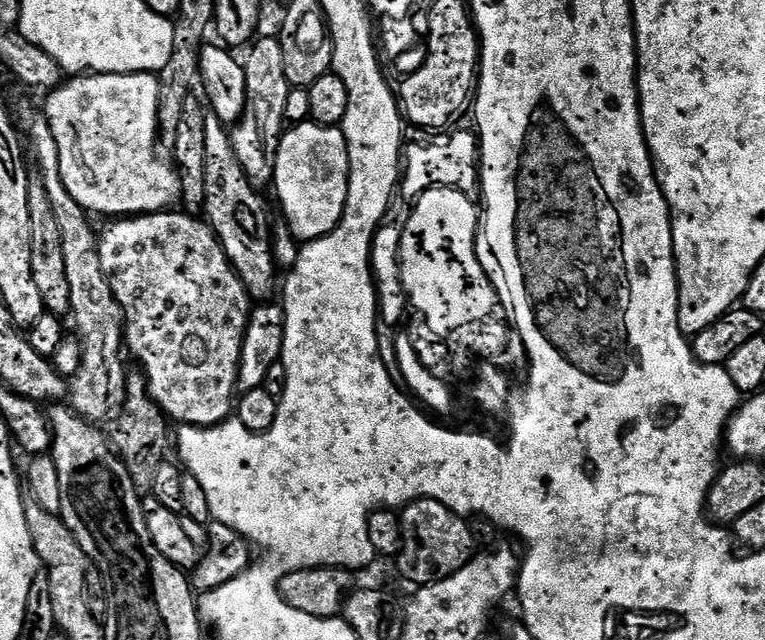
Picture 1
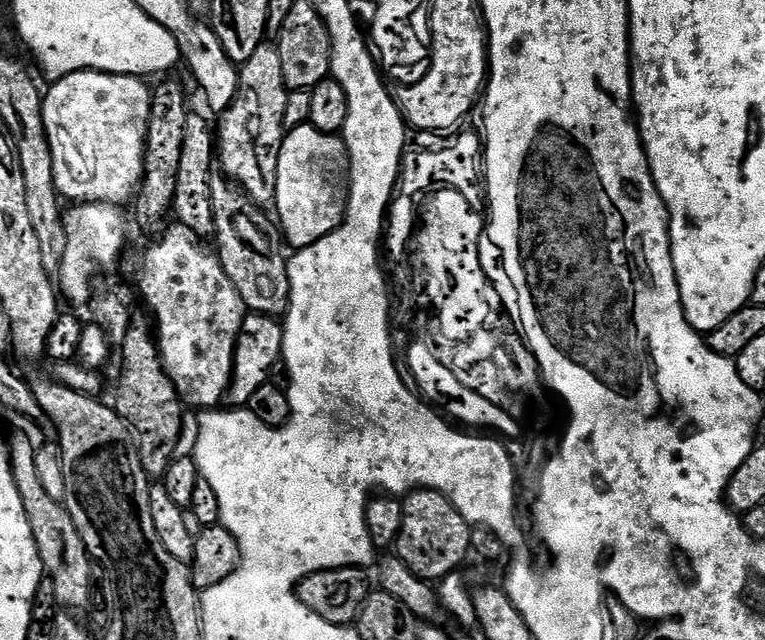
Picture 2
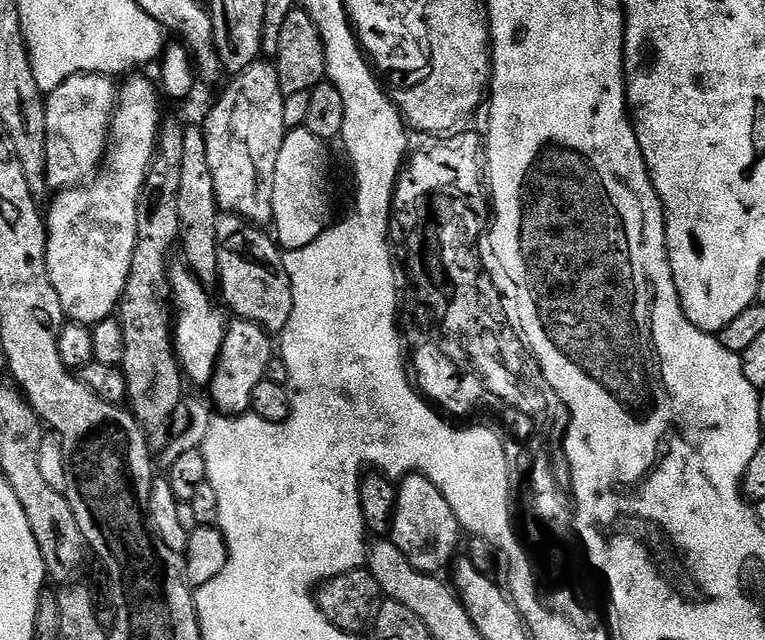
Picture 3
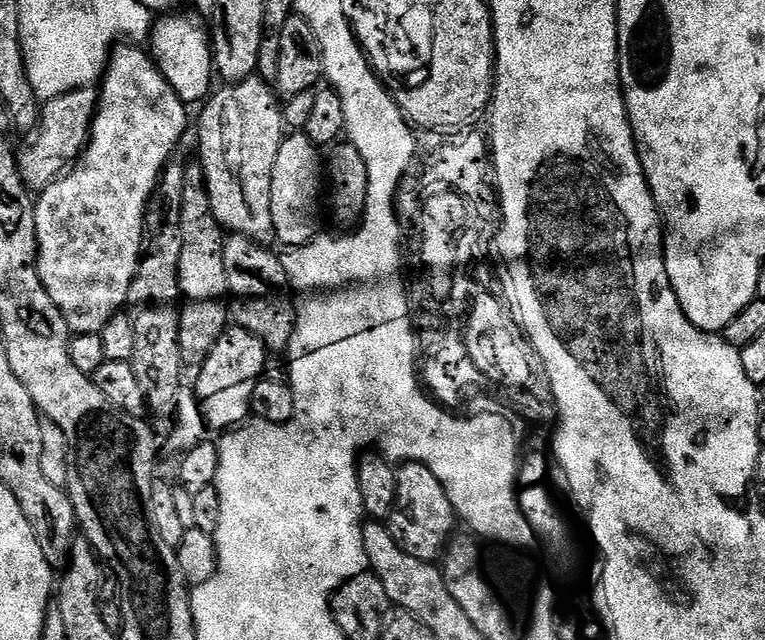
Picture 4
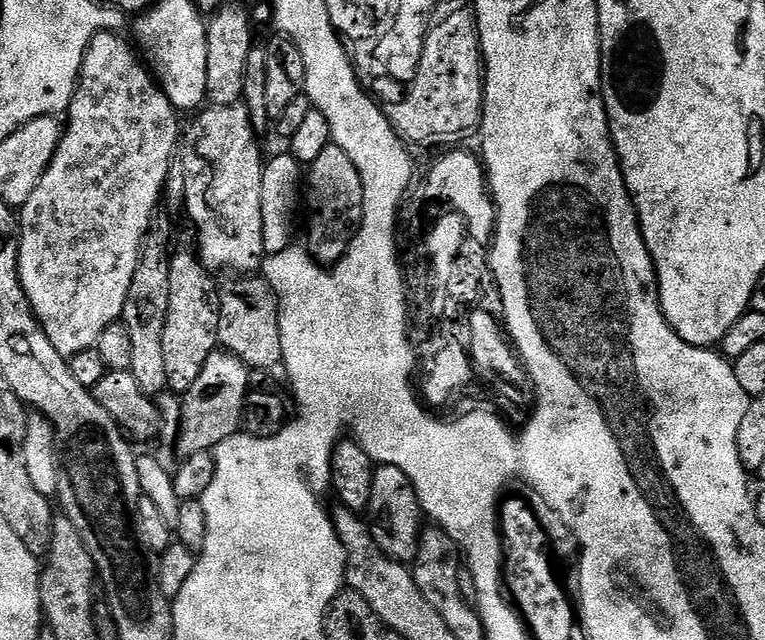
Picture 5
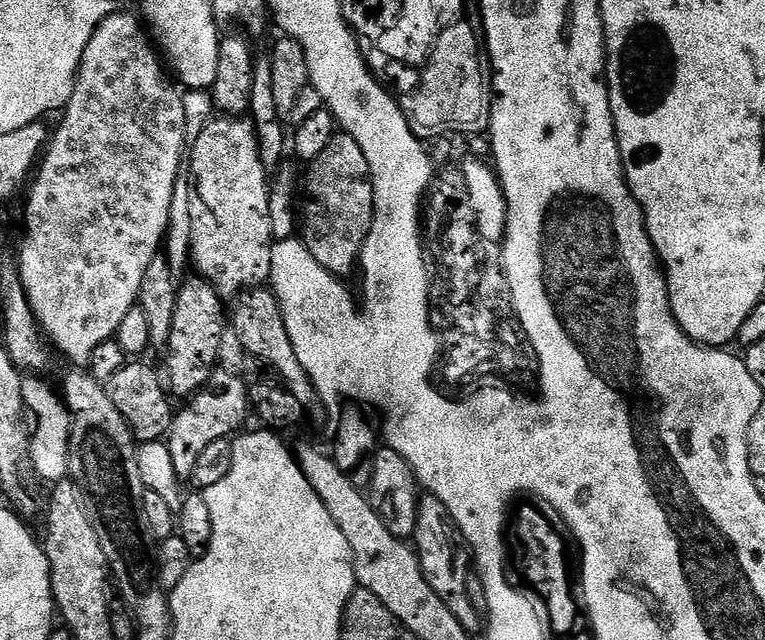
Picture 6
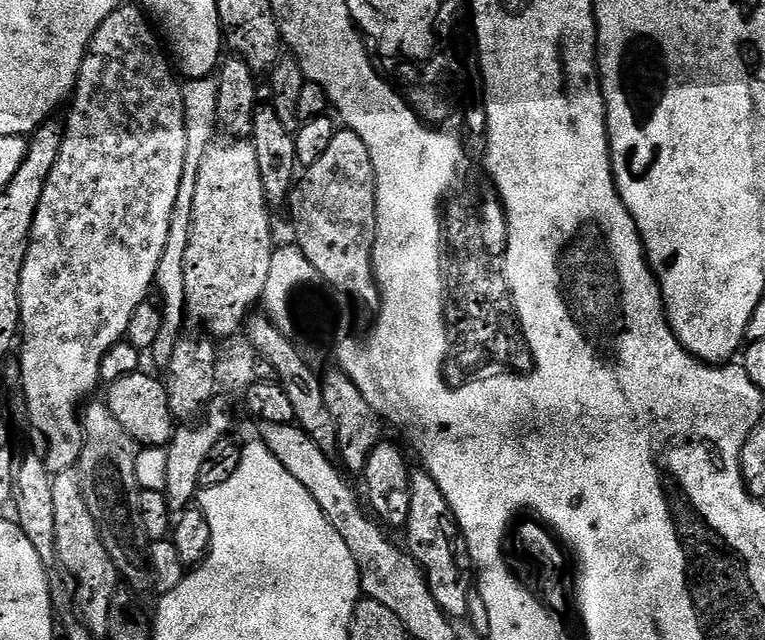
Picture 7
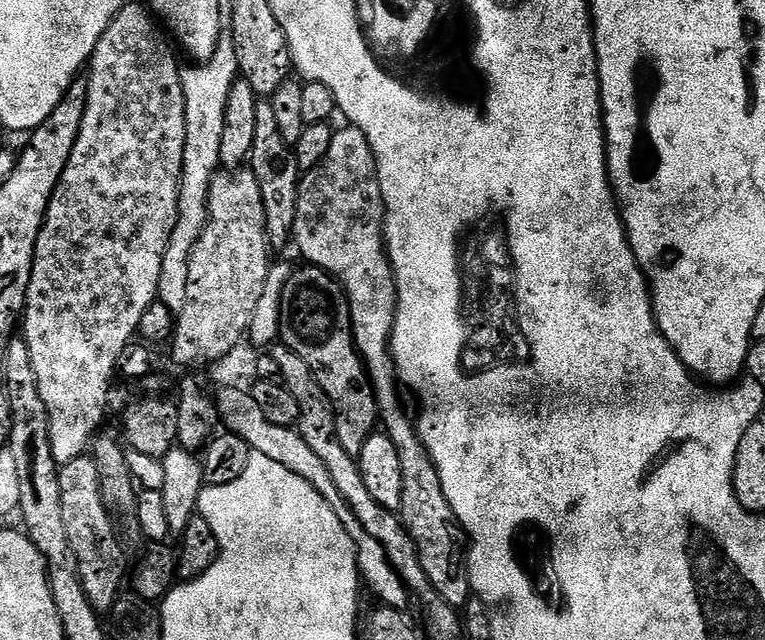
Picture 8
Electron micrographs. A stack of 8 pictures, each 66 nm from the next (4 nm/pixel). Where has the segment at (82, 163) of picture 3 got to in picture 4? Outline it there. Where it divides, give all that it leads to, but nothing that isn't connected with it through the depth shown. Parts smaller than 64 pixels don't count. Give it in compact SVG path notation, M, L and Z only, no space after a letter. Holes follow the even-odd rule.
M91 87L80 88L77 92L67 92L47 101L40 113L38 131L32 145L18 156L20 176L24 179L24 187L28 190L49 188L55 180L64 175L73 162L80 159L92 130L92 118L96 114L98 96Z

